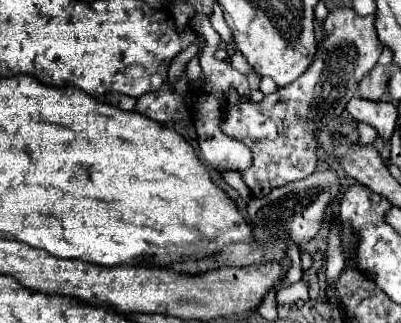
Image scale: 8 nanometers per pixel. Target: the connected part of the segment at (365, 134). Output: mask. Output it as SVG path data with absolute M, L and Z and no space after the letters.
M359 124L359 144L373 144L373 140L375 140L375 136L377 136L377 132L375 132L375 128L371 128L369 124Z

